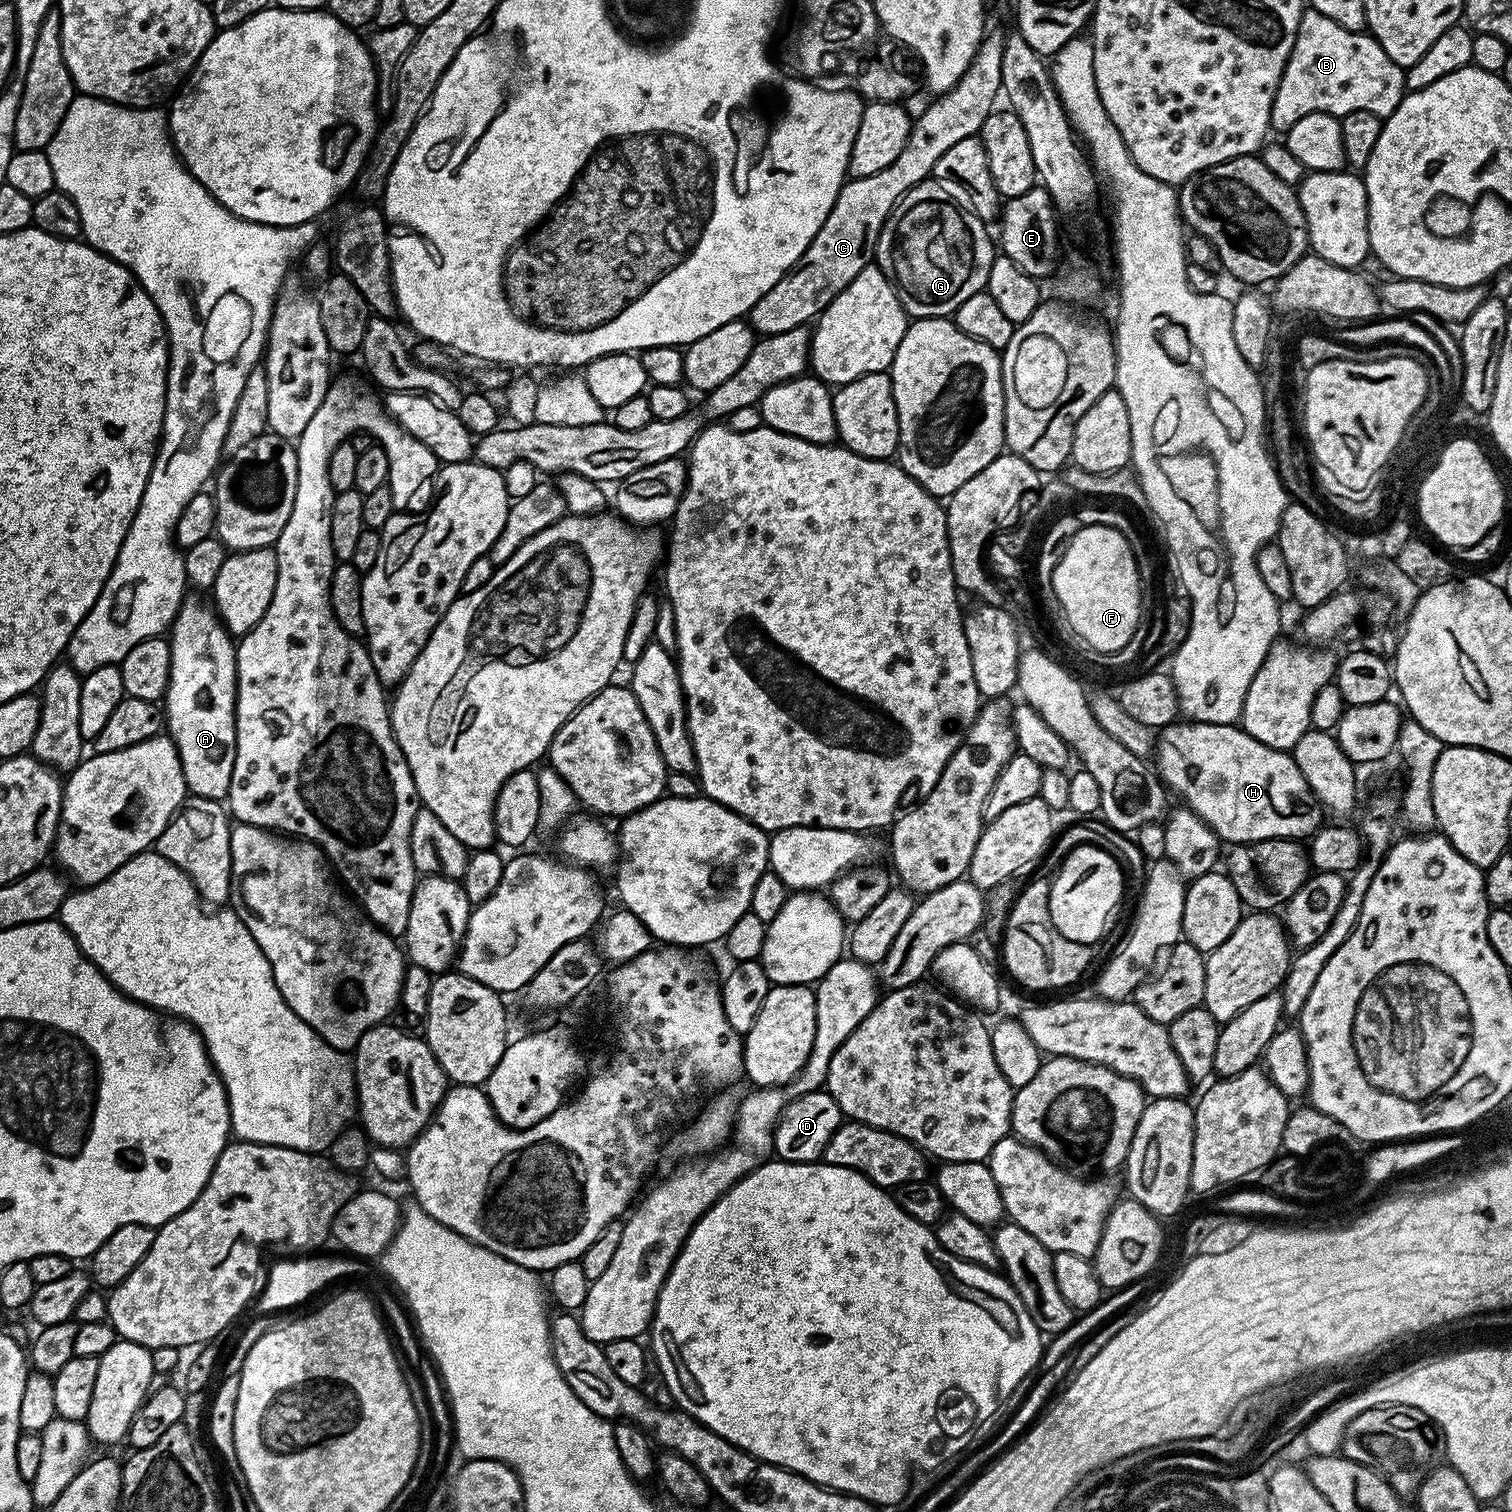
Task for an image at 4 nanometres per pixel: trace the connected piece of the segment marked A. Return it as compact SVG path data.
M185 602L180 605L174 618L167 637L170 646L170 678L168 689L164 691L162 711L166 717L167 735L176 743L189 793L223 801L230 790L230 774L234 770L236 753L236 644L219 616L205 604Z

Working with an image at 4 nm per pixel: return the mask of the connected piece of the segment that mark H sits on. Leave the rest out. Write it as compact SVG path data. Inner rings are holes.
M1177 722L1159 729L1154 768L1161 781L1173 793L1176 791L1184 799L1181 801L1208 823L1221 841L1228 843L1229 840L1229 845L1257 844L1260 840L1277 838L1308 838L1321 827L1321 805L1306 778L1302 778L1302 770L1298 770L1292 755L1262 746L1262 742L1250 738L1250 734L1236 724Z

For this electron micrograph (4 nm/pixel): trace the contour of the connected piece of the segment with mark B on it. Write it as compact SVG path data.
M1309 7L1302 14L1300 25L1294 38L1294 46L1288 55L1288 61L1282 74L1282 82L1278 86L1278 94L1274 94L1274 106L1270 110L1272 128L1287 133L1298 118L1306 118L1306 114L1328 112L1332 116L1343 118L1354 110L1370 110L1370 114L1378 114L1386 118L1400 104L1406 95L1406 72L1399 68L1382 50L1380 43L1367 31L1355 32L1346 30L1346 26L1338 26L1326 14L1318 14L1318 10Z

